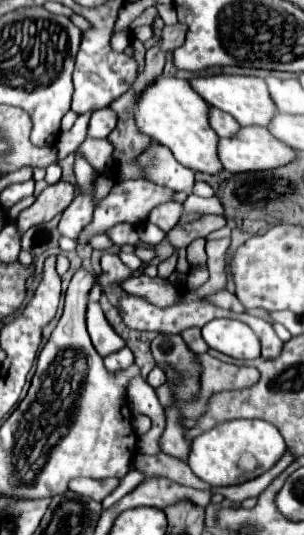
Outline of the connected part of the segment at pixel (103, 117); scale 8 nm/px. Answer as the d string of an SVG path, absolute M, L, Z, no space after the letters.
M108 106L102 110L96 110L90 118L90 126L88 126L88 136L90 138L106 138L110 134L110 130L116 128L116 112Z

